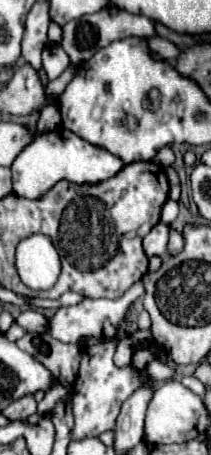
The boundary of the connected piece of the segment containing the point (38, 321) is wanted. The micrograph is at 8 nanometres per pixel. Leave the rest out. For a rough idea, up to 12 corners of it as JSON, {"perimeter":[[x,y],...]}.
{"perimeter":[[38,311],[20,313],[16,323],[28,333],[44,333],[48,319]]}

